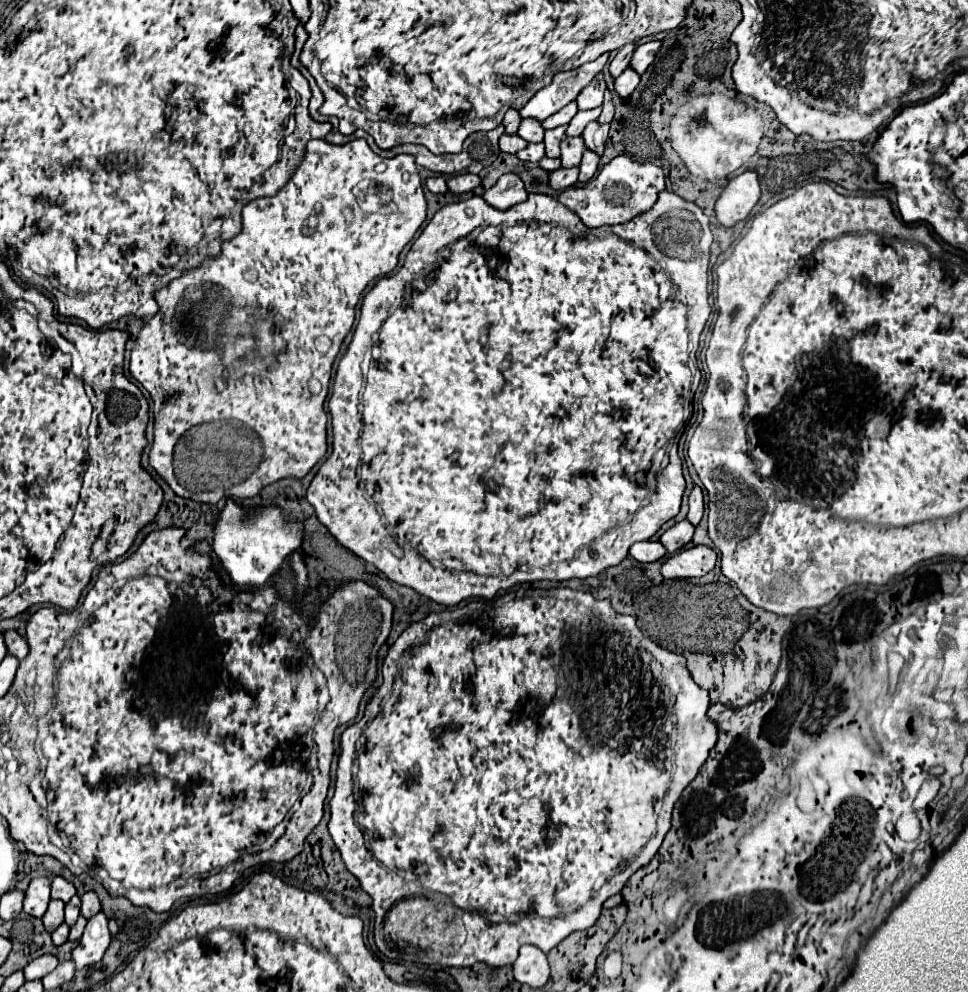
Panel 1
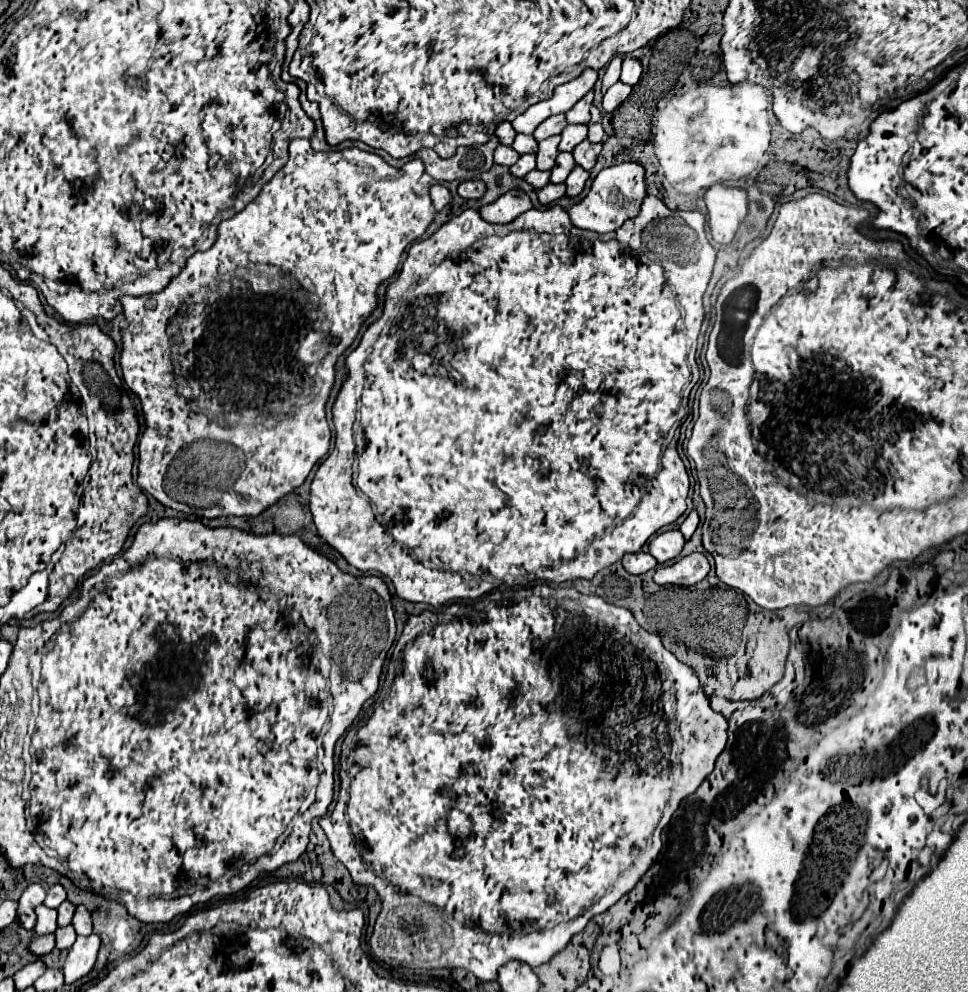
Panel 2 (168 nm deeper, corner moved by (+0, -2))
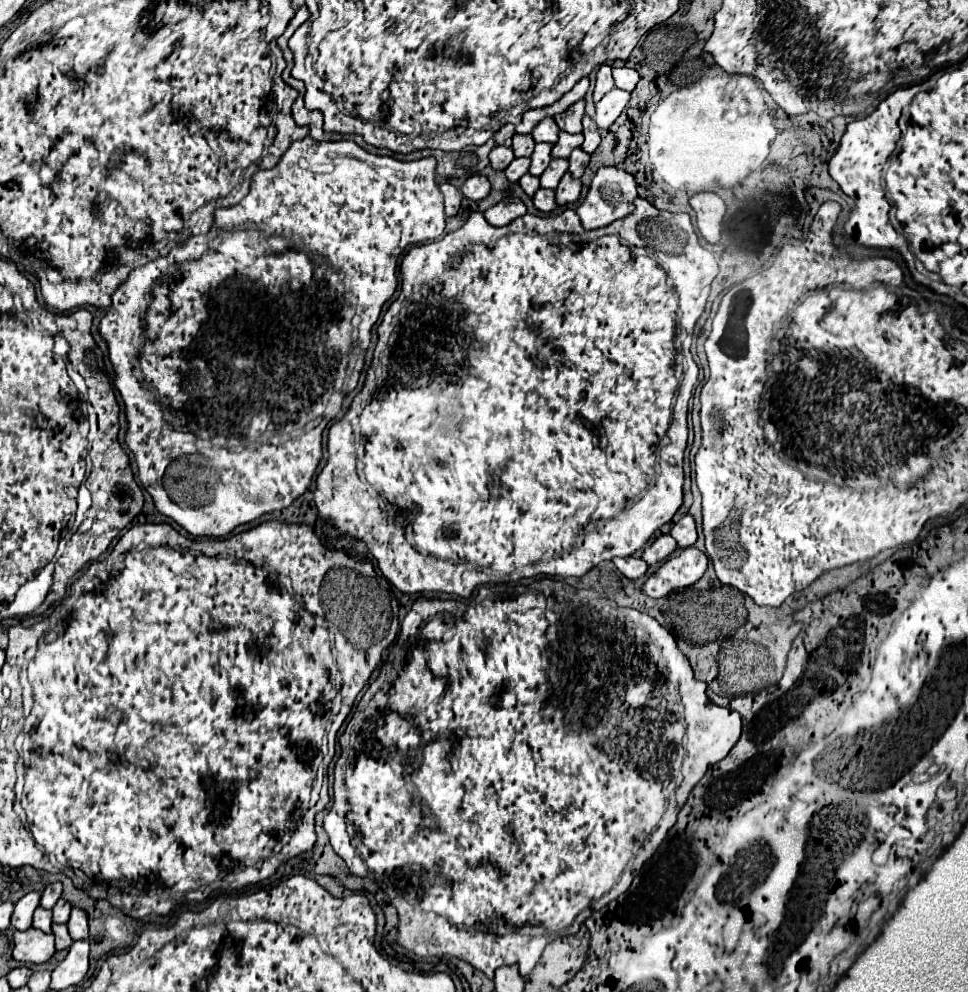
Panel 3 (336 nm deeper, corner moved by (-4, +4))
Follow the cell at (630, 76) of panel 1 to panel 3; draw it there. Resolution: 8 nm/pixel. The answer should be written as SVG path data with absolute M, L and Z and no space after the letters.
M612 88L598 104L596 104L596 114L594 114L594 122L598 126L598 130L608 130L614 120L622 114L622 110L626 108L630 100L630 92L624 92L620 88Z

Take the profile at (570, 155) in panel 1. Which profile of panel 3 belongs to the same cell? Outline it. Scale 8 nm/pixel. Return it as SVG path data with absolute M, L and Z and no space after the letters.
M552 160L544 170L544 174L540 176L540 188L556 190L556 184L560 182L566 170L568 170L568 160Z

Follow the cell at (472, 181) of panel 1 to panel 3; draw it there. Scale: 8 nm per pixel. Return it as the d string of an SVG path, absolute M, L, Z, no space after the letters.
M474 174L474 176L470 176L470 178L462 184L460 192L462 192L464 198L478 202L478 200L482 200L482 198L486 198L486 196L490 194L490 182L488 182L484 176Z

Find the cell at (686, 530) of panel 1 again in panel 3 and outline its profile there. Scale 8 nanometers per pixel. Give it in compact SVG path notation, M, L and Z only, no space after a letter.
M660 534L648 548L644 548L642 558L648 566L666 560L676 550L676 540L670 534Z

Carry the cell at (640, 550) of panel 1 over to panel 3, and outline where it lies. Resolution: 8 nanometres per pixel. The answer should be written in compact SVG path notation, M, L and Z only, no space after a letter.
M628 556L628 558L614 558L612 560L616 564L616 568L620 570L620 574L624 574L628 580L638 580L646 574L648 564L638 558L638 556Z

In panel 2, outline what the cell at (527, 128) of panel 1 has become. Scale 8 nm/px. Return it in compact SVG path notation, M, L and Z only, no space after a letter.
M516 134L516 140L512 144L512 148L520 154L534 154L538 150L538 142L534 136L528 134Z

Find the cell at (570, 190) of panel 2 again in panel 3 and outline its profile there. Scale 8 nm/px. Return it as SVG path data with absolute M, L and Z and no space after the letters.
M568 172L562 176L558 188L556 188L556 204L558 206L566 206L566 204L572 204L578 200L580 196L580 180L574 180Z

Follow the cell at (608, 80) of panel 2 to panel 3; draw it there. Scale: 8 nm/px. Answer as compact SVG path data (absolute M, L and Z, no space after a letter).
M602 64L598 68L596 82L594 82L594 102L598 102L612 88L614 88L614 84L612 84L612 68L608 64Z

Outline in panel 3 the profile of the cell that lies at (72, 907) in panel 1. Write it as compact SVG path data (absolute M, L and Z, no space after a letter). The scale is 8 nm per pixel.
M60 898L60 900L56 902L56 906L52 908L52 920L54 920L56 924L66 924L66 922L68 922L68 916L70 916L70 910L72 910L72 906L66 904L64 898Z

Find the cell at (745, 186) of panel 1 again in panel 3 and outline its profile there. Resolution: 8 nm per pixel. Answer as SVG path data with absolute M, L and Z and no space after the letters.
M702 192L690 198L690 206L696 212L696 230L702 236L702 240L706 240L708 244L716 244L724 228L724 200L714 192Z

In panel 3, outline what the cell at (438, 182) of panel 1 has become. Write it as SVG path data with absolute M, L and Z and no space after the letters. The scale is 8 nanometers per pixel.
M444 182L440 184L440 190L444 194L444 202L446 202L446 216L456 216L460 210L460 202L462 202L462 194L458 188L454 188L452 184Z

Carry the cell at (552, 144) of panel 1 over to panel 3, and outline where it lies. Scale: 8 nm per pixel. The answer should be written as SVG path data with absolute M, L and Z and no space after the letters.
M536 144L534 154L530 156L532 164L530 164L528 174L540 176L540 174L546 170L546 166L548 166L550 160L552 160L552 158L550 158L550 150L552 150L552 144Z

